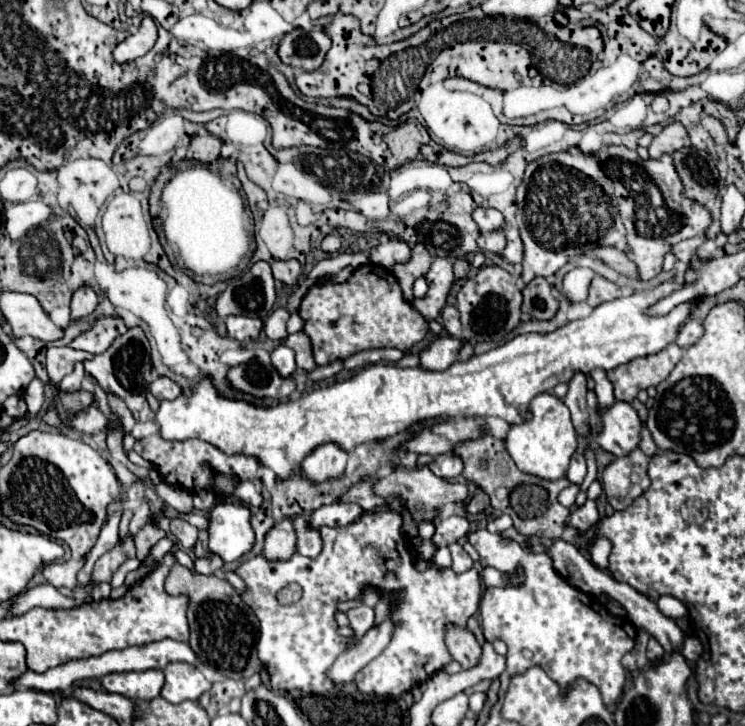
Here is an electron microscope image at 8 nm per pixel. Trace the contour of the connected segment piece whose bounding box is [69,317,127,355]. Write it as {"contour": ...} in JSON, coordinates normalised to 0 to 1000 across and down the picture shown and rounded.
{"contour":[[[136,437],[119,456],[109,459],[93,478],[103,483],[117,483],[122,489],[136,489],[168,456],[170,450],[160,437]]]}

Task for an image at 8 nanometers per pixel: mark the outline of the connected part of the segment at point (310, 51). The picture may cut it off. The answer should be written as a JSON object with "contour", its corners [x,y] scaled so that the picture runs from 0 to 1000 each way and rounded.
{"contour":[[[396,40],[385,45],[374,62],[374,79],[391,92],[407,98],[423,98],[436,84],[436,76],[444,65],[444,54],[434,43],[409,43]]]}

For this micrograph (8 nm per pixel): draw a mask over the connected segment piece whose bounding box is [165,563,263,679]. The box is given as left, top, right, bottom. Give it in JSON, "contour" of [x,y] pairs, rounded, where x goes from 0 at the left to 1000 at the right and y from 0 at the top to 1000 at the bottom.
{"contour":[[[235,775],[235,781],[230,781],[230,789],[221,798],[221,814],[227,820],[254,820],[254,888],[272,916],[283,921],[294,921],[297,916],[297,927],[310,935],[329,935],[353,921],[353,913],[345,905],[348,853],[307,800],[294,798],[291,792],[283,792],[283,798],[278,798],[275,792],[262,792],[251,781]]]}

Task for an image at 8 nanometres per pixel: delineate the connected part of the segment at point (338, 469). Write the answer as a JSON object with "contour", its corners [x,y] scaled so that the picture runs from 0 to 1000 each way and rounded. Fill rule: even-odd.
{"contour":[[[439,610],[434,616],[426,616],[404,640],[407,657],[412,657],[417,665],[434,665],[442,660],[455,660],[466,640],[466,624],[455,621],[447,610]]]}

